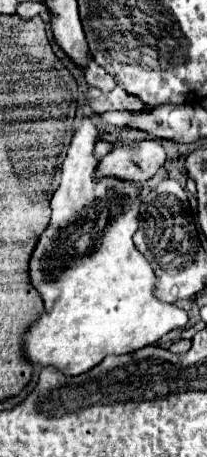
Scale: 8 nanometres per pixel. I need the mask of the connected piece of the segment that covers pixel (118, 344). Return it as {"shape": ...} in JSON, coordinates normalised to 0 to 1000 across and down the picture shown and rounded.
{"shape":[[[391,256],[295,365],[295,400],[246,431],[246,488],[188,519],[140,571],[140,611],[217,663],[217,685],[130,724],[121,781],[150,794],[266,799],[314,821],[420,816],[517,777],[633,772],[739,755],[816,724],[894,716],[913,698],[894,676],[749,650],[749,593],[643,532],[643,514],[671,497],[671,409],[604,392],[459,387],[478,361],[478,344],[449,335],[469,300],[449,260]]]}

